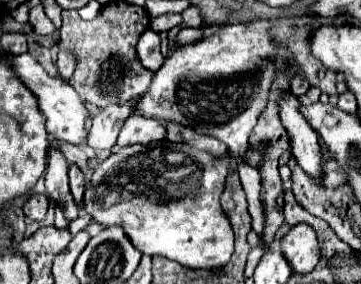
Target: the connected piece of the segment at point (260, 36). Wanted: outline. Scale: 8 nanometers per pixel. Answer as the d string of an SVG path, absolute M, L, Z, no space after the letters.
M255 20L249 28L243 24L229 24L197 44L181 46L163 60L149 90L135 104L135 114L143 118L183 124L199 134L209 134L221 140L229 148L247 194L253 230L259 236L263 232L263 210L259 198L261 178L259 172L245 162L245 152L249 148L249 134L257 122L257 116L267 104L273 68L281 68L281 62L277 62L281 50L277 50L271 40L267 32L269 26L271 24L267 20Z

